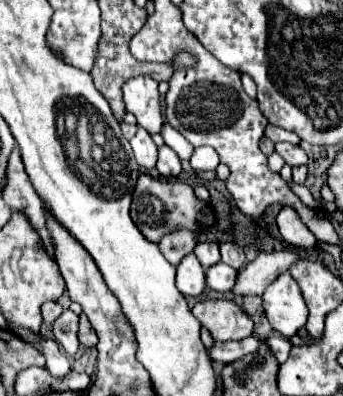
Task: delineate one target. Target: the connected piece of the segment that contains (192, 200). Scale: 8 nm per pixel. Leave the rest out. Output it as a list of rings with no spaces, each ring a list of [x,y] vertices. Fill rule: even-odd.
[[[143,174],[137,182],[137,186],[139,186],[139,192],[131,204],[131,218],[147,240],[159,242],[159,238],[163,234],[175,230],[177,226],[185,226],[185,228],[195,226],[197,206],[201,206],[201,202],[197,202],[193,188],[189,184],[179,182],[179,180],[155,180],[155,178]],[[147,186],[151,186],[149,192],[147,192]],[[165,192],[169,192],[169,194],[165,194]],[[145,194],[149,194],[149,196],[145,196]]]

